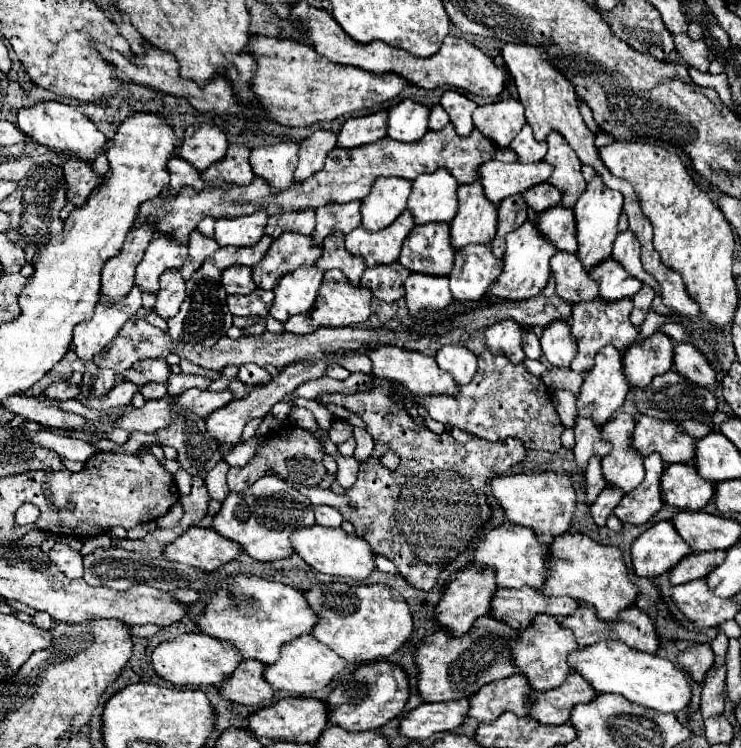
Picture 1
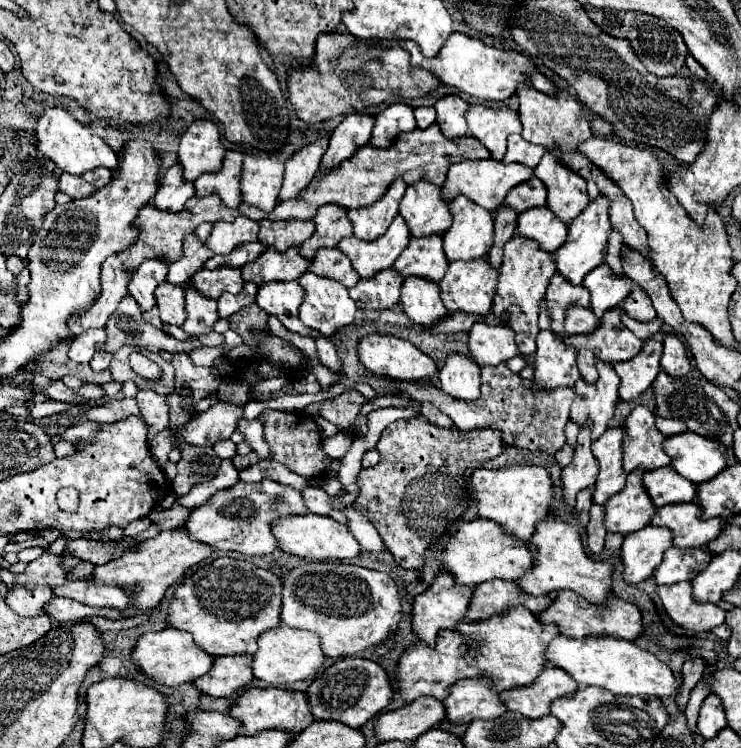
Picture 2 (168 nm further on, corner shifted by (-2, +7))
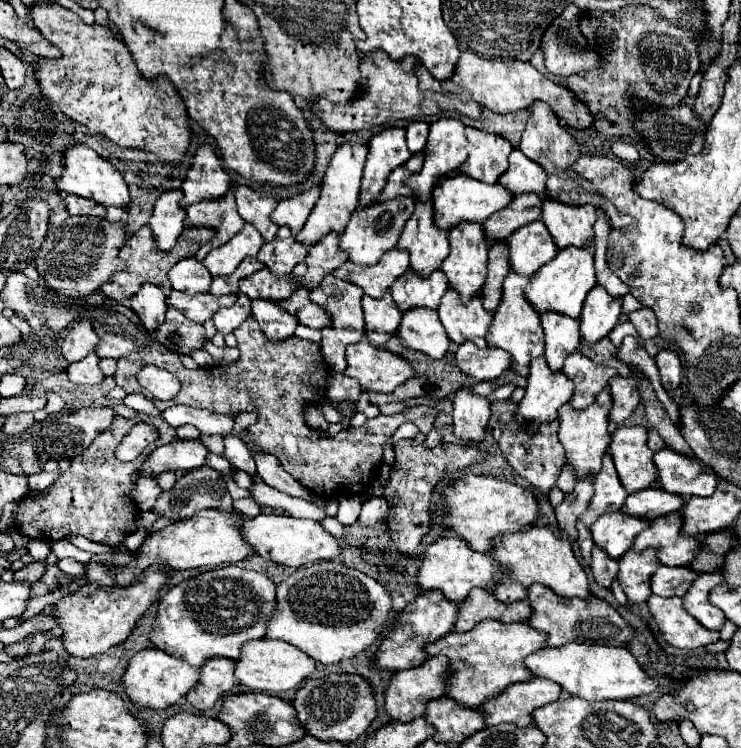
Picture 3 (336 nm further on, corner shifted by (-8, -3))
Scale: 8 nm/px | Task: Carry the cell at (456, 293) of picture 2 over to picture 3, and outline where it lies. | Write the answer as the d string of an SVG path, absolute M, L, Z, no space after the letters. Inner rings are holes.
M448 289L438 307L440 323L454 343L472 341L478 347L486 347L484 335L492 323L492 313L482 307L482 299L474 297L468 303L462 303L454 289Z

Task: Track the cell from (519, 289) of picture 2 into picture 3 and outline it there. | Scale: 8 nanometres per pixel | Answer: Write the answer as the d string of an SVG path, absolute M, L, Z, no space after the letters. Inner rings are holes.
M514 271L508 273L508 277L504 279L504 295L502 295L500 307L494 313L494 319L490 323L490 331L486 333L488 347L500 347L500 349L508 351L508 355L512 359L510 369L514 373L522 375L522 377L528 377L530 361L544 353L544 333L542 333L542 327L540 327L540 315L522 297L522 291L528 285L528 279L530 277L520 277Z

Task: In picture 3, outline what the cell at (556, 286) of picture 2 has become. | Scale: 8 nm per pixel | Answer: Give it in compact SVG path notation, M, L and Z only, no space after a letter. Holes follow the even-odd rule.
M542 313L542 329L546 341L546 363L552 371L560 371L568 355L580 345L580 323L560 313Z

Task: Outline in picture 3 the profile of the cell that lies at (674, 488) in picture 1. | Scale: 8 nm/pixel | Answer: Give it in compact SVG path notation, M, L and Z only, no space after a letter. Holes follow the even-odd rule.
M648 487L648 489L628 495L620 511L626 511L626 515L638 515L646 521L654 521L662 515L680 511L682 505L684 505L682 497L670 495L658 487Z

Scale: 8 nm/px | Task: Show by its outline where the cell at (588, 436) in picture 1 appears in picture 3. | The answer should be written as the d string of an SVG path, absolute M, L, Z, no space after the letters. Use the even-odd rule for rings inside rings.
M586 477L582 481L578 481L574 491L556 507L558 527L562 533L566 533L572 539L578 537L576 521L586 511L588 503L590 503L590 495L592 495L592 477Z

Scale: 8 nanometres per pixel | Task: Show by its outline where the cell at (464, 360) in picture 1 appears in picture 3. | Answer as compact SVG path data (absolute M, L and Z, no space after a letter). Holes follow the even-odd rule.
M458 389L454 395L454 435L462 441L484 441L486 423L490 419L490 403L486 397L474 395L468 389Z

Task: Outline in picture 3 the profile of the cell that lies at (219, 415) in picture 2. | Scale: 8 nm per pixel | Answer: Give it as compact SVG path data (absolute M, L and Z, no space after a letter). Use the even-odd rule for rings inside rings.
M174 439L168 445L162 445L158 449L154 449L146 463L142 463L142 471L138 473L138 477L156 477L164 471L176 471L176 469L196 469L202 467L206 461L208 449L200 443L200 439L196 441L180 441Z

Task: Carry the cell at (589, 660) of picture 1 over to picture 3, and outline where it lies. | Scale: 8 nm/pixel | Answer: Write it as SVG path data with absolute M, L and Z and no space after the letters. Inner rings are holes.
M568 643L564 647L542 647L524 659L528 671L534 677L544 677L562 687L562 691L586 699L586 701L608 701L608 699L630 699L636 695L648 695L658 687L658 681L648 677L634 655L626 647L608 645L584 645Z

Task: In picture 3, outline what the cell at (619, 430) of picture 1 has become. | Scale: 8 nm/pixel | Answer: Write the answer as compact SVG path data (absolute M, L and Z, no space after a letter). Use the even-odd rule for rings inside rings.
M606 453L602 457L602 469L594 479L594 495L590 499L588 509L584 511L584 515L580 517L580 521L590 527L598 515L608 513L608 511L618 511L626 499L626 489L620 485L618 473L614 469L614 463L610 459L610 455Z

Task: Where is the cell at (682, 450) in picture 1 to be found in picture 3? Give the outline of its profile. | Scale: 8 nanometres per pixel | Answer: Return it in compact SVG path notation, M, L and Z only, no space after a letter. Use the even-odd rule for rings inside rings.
M614 427L608 455L612 455L622 487L628 493L650 487L656 481L652 451L646 445L648 431L644 427Z

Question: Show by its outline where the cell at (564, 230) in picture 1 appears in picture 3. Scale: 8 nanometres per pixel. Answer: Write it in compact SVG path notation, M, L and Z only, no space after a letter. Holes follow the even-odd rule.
M542 221L528 223L508 237L510 267L518 275L532 277L542 265L552 261L558 253L546 225Z

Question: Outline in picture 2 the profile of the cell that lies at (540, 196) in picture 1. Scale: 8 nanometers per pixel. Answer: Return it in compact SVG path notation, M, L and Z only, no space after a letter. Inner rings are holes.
M532 177L520 185L516 185L508 195L504 205L514 207L518 213L532 209L532 207L540 207L546 205L546 193L548 189L544 189L544 183L538 177Z

